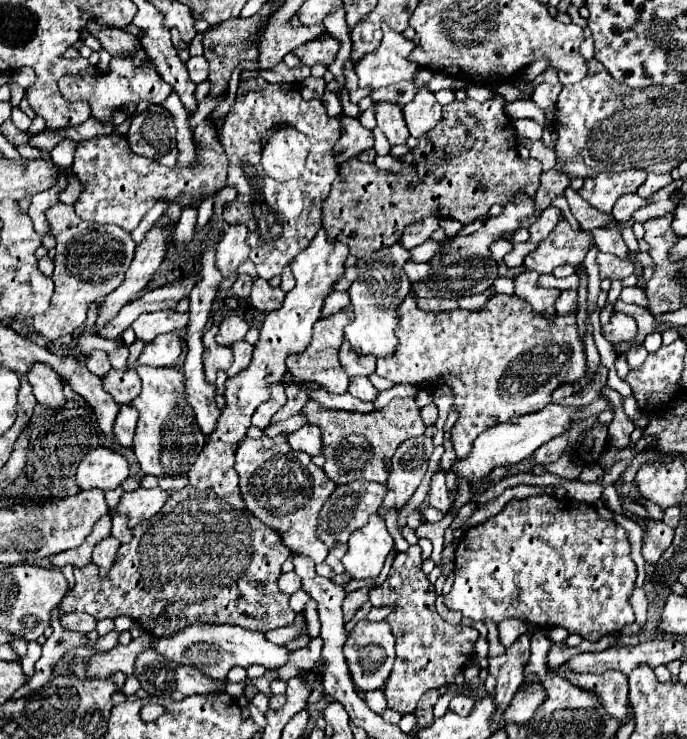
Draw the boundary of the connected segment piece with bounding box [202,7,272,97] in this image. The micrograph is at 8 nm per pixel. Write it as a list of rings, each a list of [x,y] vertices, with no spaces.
[[[262,7],[260,13],[256,13],[254,17],[247,19],[228,19],[216,27],[212,27],[210,31],[204,33],[202,37],[202,45],[204,45],[204,57],[210,63],[210,97],[222,97],[228,95],[228,87],[226,83],[230,81],[232,71],[236,69],[236,65],[240,61],[258,61],[258,41],[264,33],[264,27],[268,23],[268,15],[270,15],[270,7]]]

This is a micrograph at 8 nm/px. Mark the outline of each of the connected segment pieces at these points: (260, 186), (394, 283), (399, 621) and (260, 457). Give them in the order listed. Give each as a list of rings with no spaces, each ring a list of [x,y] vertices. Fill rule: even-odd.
[[[250,77],[250,79],[240,79],[240,87],[236,93],[236,101],[232,103],[226,121],[220,131],[220,143],[224,147],[224,153],[228,155],[228,183],[230,187],[236,187],[238,197],[236,201],[228,203],[228,211],[224,211],[224,221],[226,223],[244,223],[248,227],[248,245],[250,245],[250,259],[254,261],[258,269],[258,277],[262,279],[272,279],[274,275],[280,275],[286,265],[292,263],[292,259],[304,251],[314,235],[320,231],[320,219],[322,219],[322,203],[328,197],[330,185],[338,175],[338,165],[332,153],[332,147],[336,145],[340,137],[340,121],[337,117],[328,117],[326,107],[322,101],[312,99],[304,101],[300,95],[300,85],[298,83],[268,83],[262,77]],[[270,127],[294,127],[300,133],[304,133],[310,141],[310,151],[306,157],[306,167],[298,177],[292,177],[288,181],[276,181],[268,177],[266,169],[262,167],[262,143],[260,143],[260,133]]]
[[[394,243],[392,247],[384,247],[372,255],[364,255],[364,259],[356,263],[358,277],[348,289],[350,303],[354,307],[354,321],[344,327],[344,335],[346,341],[360,353],[372,353],[376,357],[386,357],[394,353],[398,341],[394,335],[398,323],[396,311],[412,289],[412,283],[404,273],[406,261],[410,261],[410,253],[400,243]]]
[[[412,545],[408,551],[396,555],[388,579],[370,591],[370,603],[374,607],[396,603],[396,611],[386,617],[392,627],[392,635],[396,637],[396,661],[386,681],[384,695],[388,699],[388,707],[402,715],[412,713],[426,691],[438,689],[444,683],[452,683],[456,673],[472,659],[474,643],[478,639],[476,629],[468,625],[450,625],[440,619],[434,607],[434,587],[420,567],[420,547]]]
[[[278,435],[274,439],[246,437],[236,449],[236,471],[248,511],[268,527],[280,531],[288,549],[310,557],[314,563],[322,563],[328,555],[328,547],[316,537],[316,521],[322,505],[336,489],[336,483],[328,479],[324,469],[316,467],[310,455],[292,451],[286,435]]]

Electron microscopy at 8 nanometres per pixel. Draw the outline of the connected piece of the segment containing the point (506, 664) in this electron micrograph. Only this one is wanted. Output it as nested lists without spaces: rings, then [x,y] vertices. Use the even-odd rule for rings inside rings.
[[[528,633],[520,635],[514,641],[514,645],[510,645],[506,649],[504,655],[490,659],[488,671],[498,681],[496,695],[494,695],[494,703],[496,703],[498,711],[494,715],[494,721],[500,721],[500,717],[506,711],[508,703],[512,701],[514,693],[524,683],[524,667],[528,665],[528,659],[530,659],[530,635]]]

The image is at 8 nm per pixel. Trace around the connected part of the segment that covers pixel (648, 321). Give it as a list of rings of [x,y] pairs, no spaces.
[[[622,299],[614,305],[614,309],[616,311],[620,311],[620,313],[626,313],[626,315],[630,315],[630,317],[634,317],[636,319],[636,323],[638,323],[638,335],[634,337],[634,345],[640,345],[642,341],[644,341],[644,337],[648,335],[648,333],[652,333],[654,331],[654,327],[658,325],[656,323],[656,319],[644,309],[644,307],[638,307],[638,305],[628,305],[628,303],[624,303]]]

